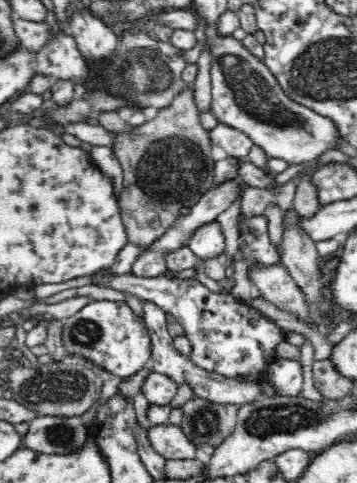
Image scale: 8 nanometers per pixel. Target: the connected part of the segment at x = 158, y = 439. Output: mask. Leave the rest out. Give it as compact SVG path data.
M171 423L152 426L146 432L150 447L166 460L195 459L196 446L179 426Z

